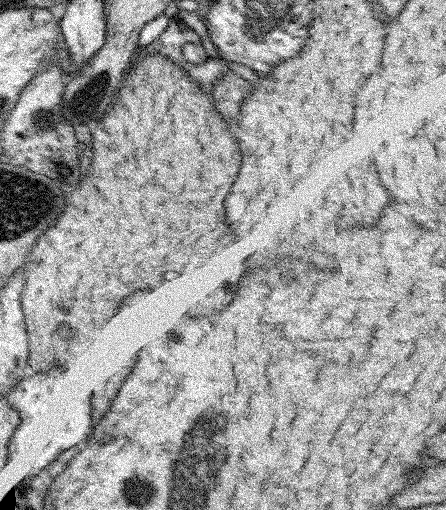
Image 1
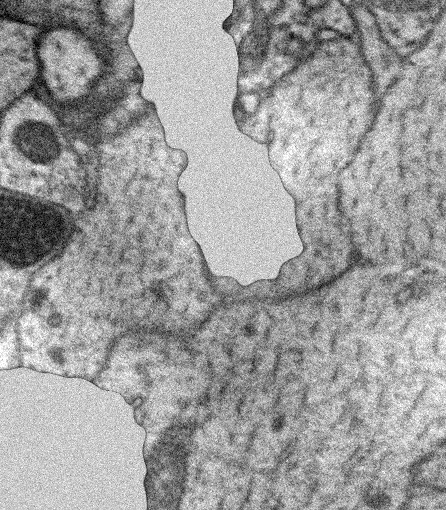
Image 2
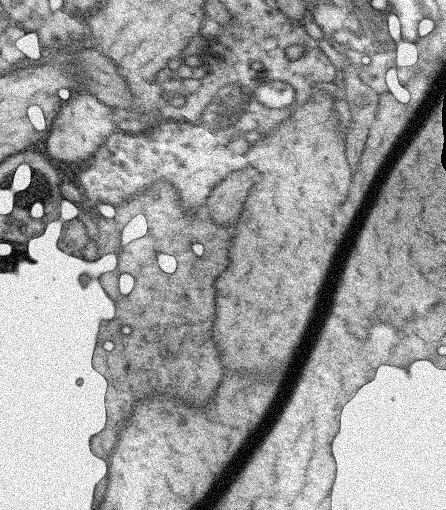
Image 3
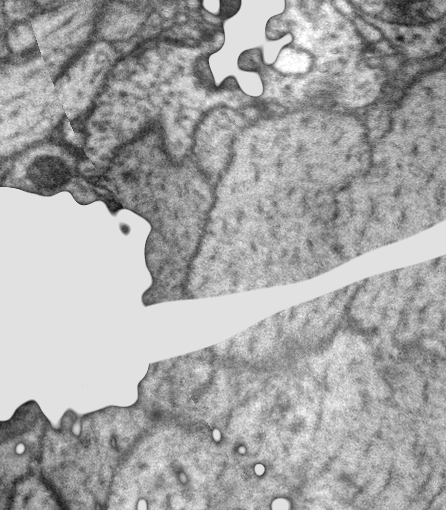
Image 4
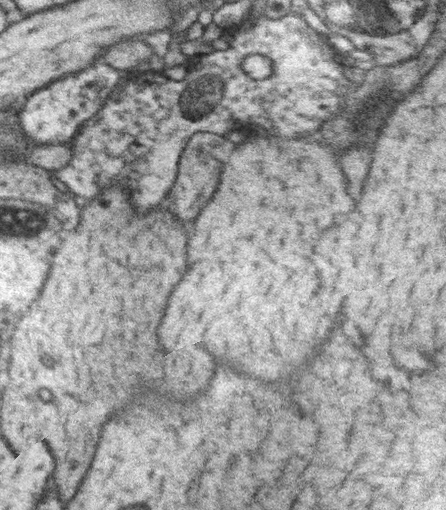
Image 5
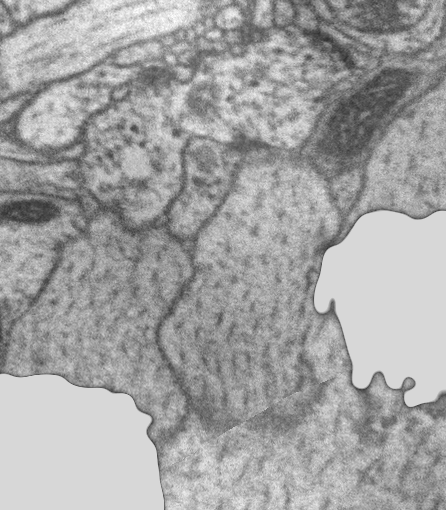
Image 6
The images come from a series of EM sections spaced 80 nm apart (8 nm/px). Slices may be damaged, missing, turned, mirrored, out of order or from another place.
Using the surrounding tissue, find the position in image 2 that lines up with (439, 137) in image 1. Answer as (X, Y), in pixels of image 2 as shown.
(416, 156)

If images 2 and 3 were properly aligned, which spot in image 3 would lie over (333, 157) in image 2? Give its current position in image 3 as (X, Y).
(323, 186)

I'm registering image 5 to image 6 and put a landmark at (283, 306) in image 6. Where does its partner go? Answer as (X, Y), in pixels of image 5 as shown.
(289, 293)

